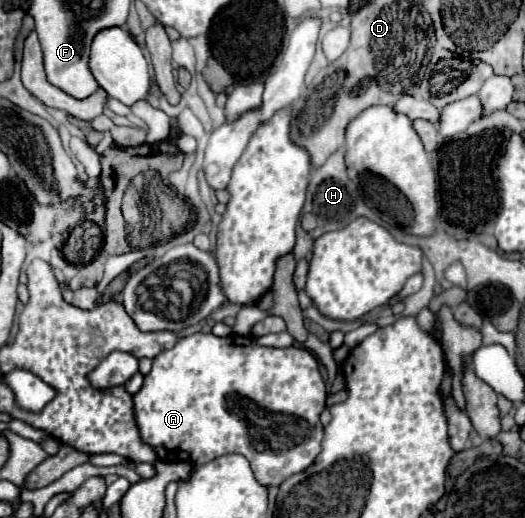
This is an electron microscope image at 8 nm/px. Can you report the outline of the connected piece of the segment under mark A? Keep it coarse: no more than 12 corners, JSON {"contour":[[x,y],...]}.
{"contour":[[193,333],[133,395],[157,459],[239,453],[261,485],[319,455],[307,349]]}

